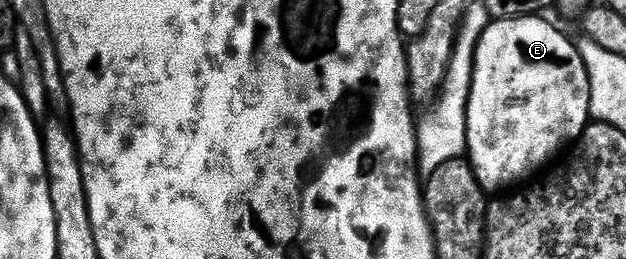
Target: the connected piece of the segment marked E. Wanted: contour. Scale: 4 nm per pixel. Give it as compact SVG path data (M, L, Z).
M528 16L492 21L475 50L475 71L471 77L467 109L467 154L481 188L491 196L526 183L526 178L537 173L562 146L578 143L592 121L591 81L578 45L574 41L571 43L545 19L543 16Z

